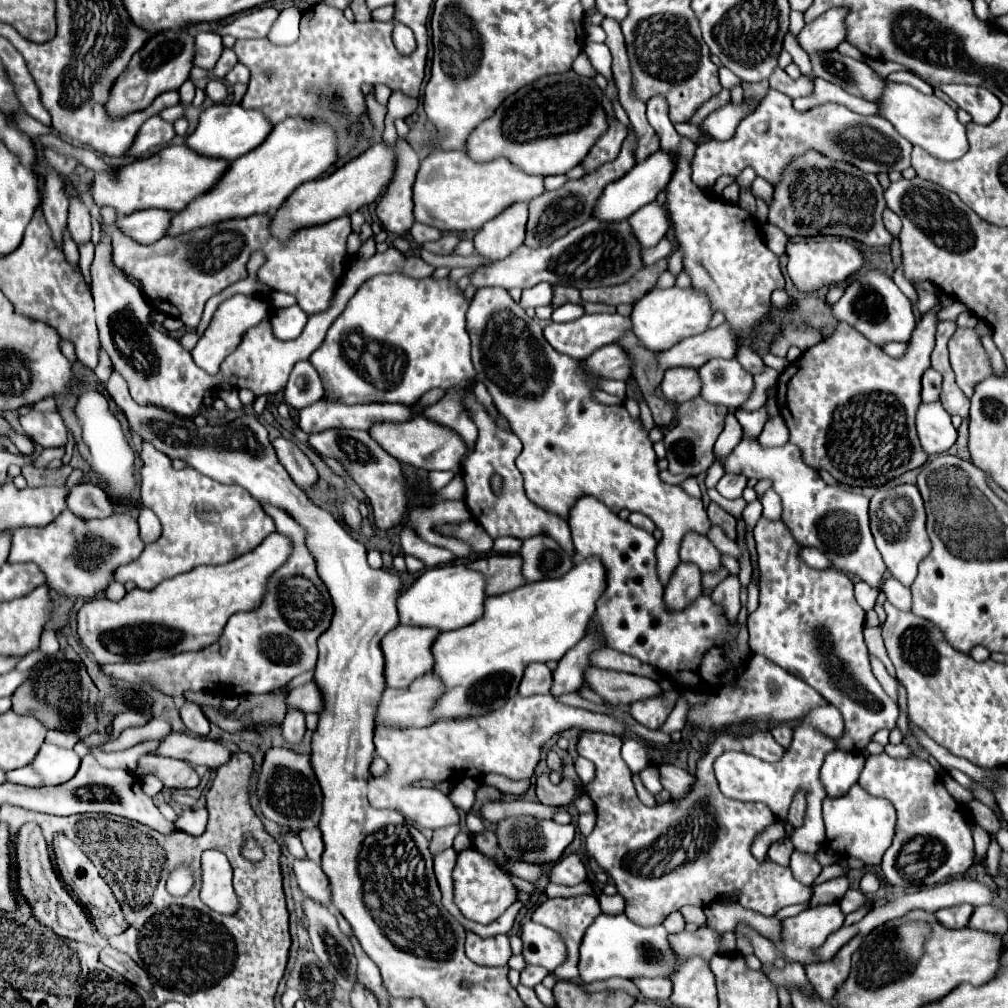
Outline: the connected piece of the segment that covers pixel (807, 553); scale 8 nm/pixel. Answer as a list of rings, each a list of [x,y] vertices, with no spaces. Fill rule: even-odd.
[[[803,547],[801,549],[801,559],[809,565],[809,567],[815,567],[815,569],[829,569],[833,567],[833,563],[827,559],[827,555],[823,555],[819,549],[815,547]]]

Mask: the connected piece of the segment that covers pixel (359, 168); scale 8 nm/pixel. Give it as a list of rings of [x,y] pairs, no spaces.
[[[385,143],[371,145],[365,153],[351,159],[335,173],[323,179],[307,181],[299,189],[295,189],[295,193],[287,197],[283,209],[279,209],[279,213],[275,215],[271,223],[271,231],[275,233],[275,237],[281,237],[285,241],[291,237],[291,233],[295,233],[301,227],[327,223],[331,219],[355,213],[359,207],[369,205],[383,195],[387,185],[393,181],[395,167],[397,167],[397,157],[393,145],[385,145]]]

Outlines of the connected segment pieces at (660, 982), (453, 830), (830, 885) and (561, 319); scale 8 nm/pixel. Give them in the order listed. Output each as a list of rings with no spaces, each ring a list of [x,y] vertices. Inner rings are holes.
[[[637,977],[637,979],[631,979],[639,993],[645,997],[645,999],[651,999],[651,1001],[667,1001],[671,997],[671,979],[643,979],[643,977]]]
[[[451,825],[451,827],[437,829],[437,831],[433,833],[431,843],[429,843],[431,853],[439,853],[439,851],[443,851],[443,849],[451,847],[451,845],[453,845],[453,839],[455,839],[455,835],[457,835],[459,831],[461,831],[461,827],[459,827],[459,825]]]
[[[835,877],[835,879],[829,879],[825,883],[819,883],[813,887],[813,897],[809,901],[809,907],[837,903],[837,901],[841,901],[841,897],[845,895],[847,889],[849,889],[849,883],[845,877]]]
[[[563,305],[559,309],[553,309],[553,321],[557,323],[567,323],[567,321],[575,321],[579,317],[583,317],[583,305]]]

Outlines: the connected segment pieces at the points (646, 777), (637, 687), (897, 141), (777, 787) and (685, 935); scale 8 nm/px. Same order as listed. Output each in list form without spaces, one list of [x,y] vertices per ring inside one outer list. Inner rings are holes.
[[[643,769],[639,775],[641,775],[643,785],[645,785],[653,795],[657,795],[659,791],[663,791],[663,787],[661,787],[661,783],[659,783],[659,771],[657,771],[657,769]]]
[[[599,667],[587,669],[585,681],[595,693],[605,697],[607,703],[617,707],[629,707],[635,701],[659,697],[663,693],[659,683],[649,677],[639,677],[639,675],[599,669]]]
[[[769,89],[759,105],[759,111],[741,121],[733,139],[723,143],[709,141],[697,145],[691,163],[691,179],[699,189],[711,191],[713,183],[721,175],[735,177],[745,167],[753,167],[759,177],[767,179],[771,185],[777,185],[783,179],[783,171],[797,157],[811,149],[831,161],[845,161],[865,173],[877,175],[907,169],[911,165],[913,145],[901,137],[885,117],[863,117],[837,103],[823,103],[809,109],[807,113],[799,113],[793,109],[787,95]]]
[[[801,723],[793,729],[791,745],[787,747],[785,755],[777,763],[763,763],[756,757],[741,752],[726,752],[715,761],[715,775],[719,781],[721,791],[739,801],[761,801],[765,803],[779,819],[787,817],[789,805],[797,791],[805,791],[807,795],[807,813],[803,827],[795,829],[791,835],[791,841],[797,851],[817,853],[825,843],[825,827],[821,819],[821,801],[827,797],[825,787],[819,779],[819,771],[823,765],[823,759],[827,753],[837,749],[835,739],[827,737],[819,729],[815,729],[811,723]]]
[[[707,925],[699,927],[693,933],[683,931],[679,935],[669,935],[669,937],[671,937],[671,947],[675,949],[675,953],[679,953],[679,963],[683,963],[691,955],[699,955],[705,961],[709,961],[717,953],[721,939],[721,935]]]

